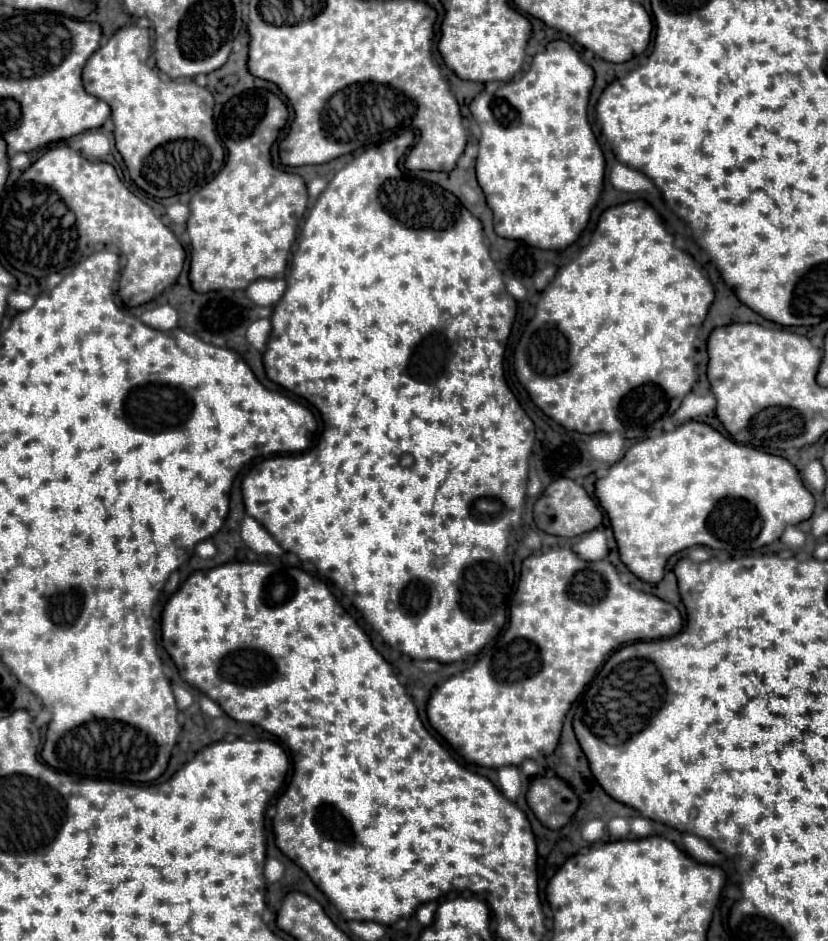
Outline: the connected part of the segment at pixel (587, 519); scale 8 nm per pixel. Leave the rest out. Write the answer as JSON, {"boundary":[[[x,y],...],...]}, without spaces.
{"boundary":[[[567,477],[553,481],[543,491],[543,495],[537,499],[537,503],[533,507],[533,517],[535,517],[535,523],[537,523],[539,529],[543,529],[551,535],[559,535],[559,537],[577,537],[585,531],[593,531],[603,521],[601,509],[587,495],[583,485],[579,485],[579,483],[575,483],[573,479],[567,479]]]}

